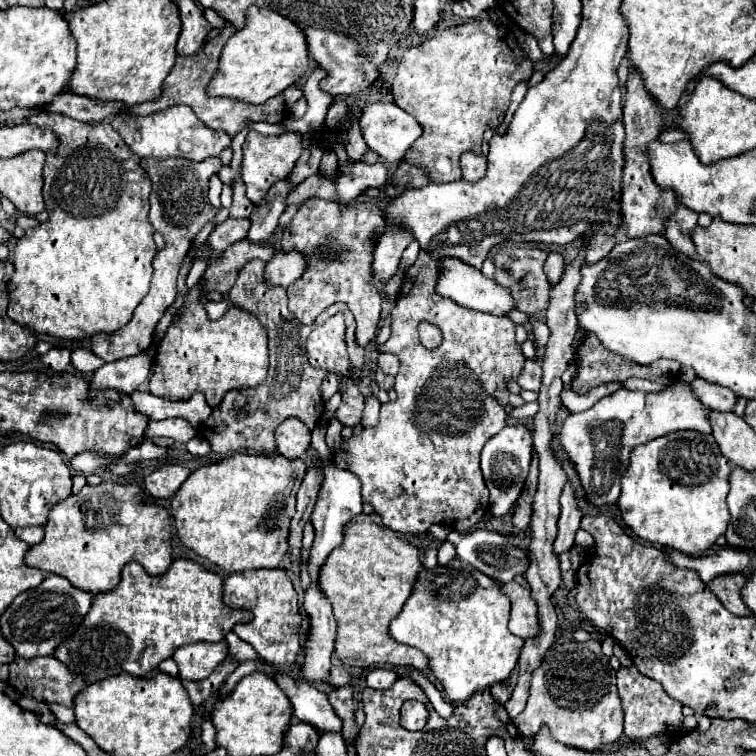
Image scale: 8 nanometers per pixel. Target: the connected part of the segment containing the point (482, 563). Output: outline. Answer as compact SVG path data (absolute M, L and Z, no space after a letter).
M486 528L468 532L468 534L460 534L460 532L452 530L448 534L448 540L456 544L456 552L458 552L460 560L468 562L472 568L476 568L476 570L480 570L480 572L484 572L490 578L496 578L500 582L510 582L516 574L522 574L528 566L526 554L522 552L522 548L512 538L498 534L498 532L490 532Z

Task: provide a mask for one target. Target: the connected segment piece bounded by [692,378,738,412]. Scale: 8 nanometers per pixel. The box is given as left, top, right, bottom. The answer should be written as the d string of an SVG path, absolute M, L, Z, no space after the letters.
M696 378L692 382L696 394L700 394L700 400L710 406L712 410L720 410L720 412L732 412L736 402L738 402L738 396L724 388L724 386L718 386L718 384L710 384L710 382L704 382L700 378Z

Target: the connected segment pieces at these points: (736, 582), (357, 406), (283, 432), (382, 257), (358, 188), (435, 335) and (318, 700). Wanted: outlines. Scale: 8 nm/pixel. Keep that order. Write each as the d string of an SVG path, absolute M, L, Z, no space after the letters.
M726 574L724 578L714 578L708 582L710 590L718 596L718 600L736 616L752 616L752 610L742 600L742 588L746 586L746 574Z
M352 382L342 384L340 390L344 392L344 400L342 400L340 408L336 410L336 418L344 426L356 426L356 424L360 424L362 410L364 410L364 396L360 394L358 386L352 384Z
M288 418L276 428L276 448L286 458L300 458L310 446L310 430L298 418Z
M402 226L388 228L378 240L376 250L374 250L372 270L374 270L374 282L380 286L380 290L384 288L384 282L398 270L400 256L412 240L414 240L412 232Z
M354 162L354 164L340 164L342 176L336 180L340 204L350 204L354 198L358 198L364 188L374 186L374 188L384 188L388 182L388 168L386 164L364 164L364 162Z
M424 322L424 324L420 324L420 340L424 342L424 346L434 348L440 344L440 332L436 330L436 326Z
M278 672L274 680L284 690L284 694L288 694L290 702L294 704L294 716L298 720L316 726L320 732L338 732L342 728L342 720L332 710L322 690L282 672Z

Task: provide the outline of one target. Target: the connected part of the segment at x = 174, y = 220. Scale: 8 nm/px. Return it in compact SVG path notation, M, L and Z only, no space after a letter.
M220 156L206 158L202 162L192 162L188 158L142 158L142 168L148 172L152 180L152 194L150 194L150 222L156 232L160 232L166 240L166 248L160 250L154 256L154 274L152 274L152 286L146 298L138 304L138 310L134 312L132 320L114 332L112 336L92 336L92 352L106 362L116 362L120 358L136 356L148 350L154 338L154 328L158 320L164 316L164 310L174 302L176 298L176 278L178 270L192 246L192 239L218 214L218 208L214 208L208 202L208 180L212 174L216 174L222 168Z

